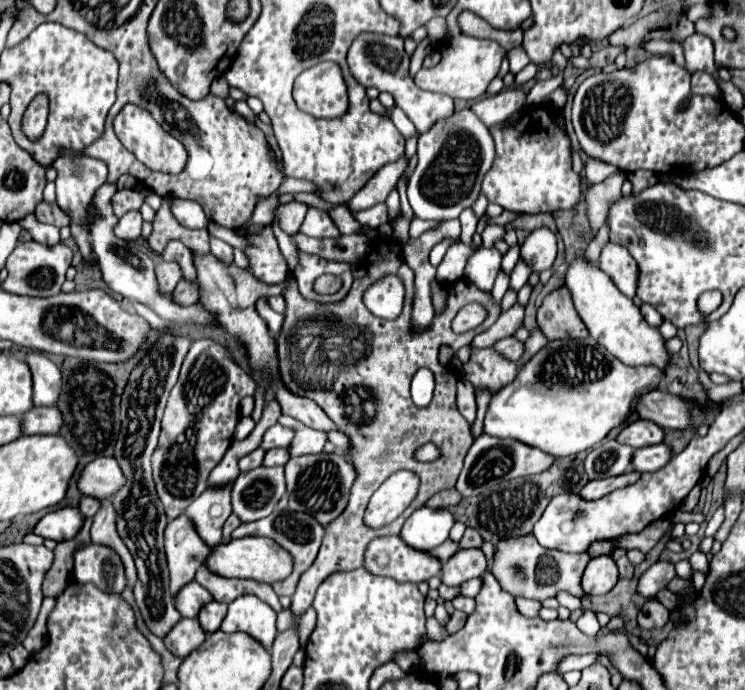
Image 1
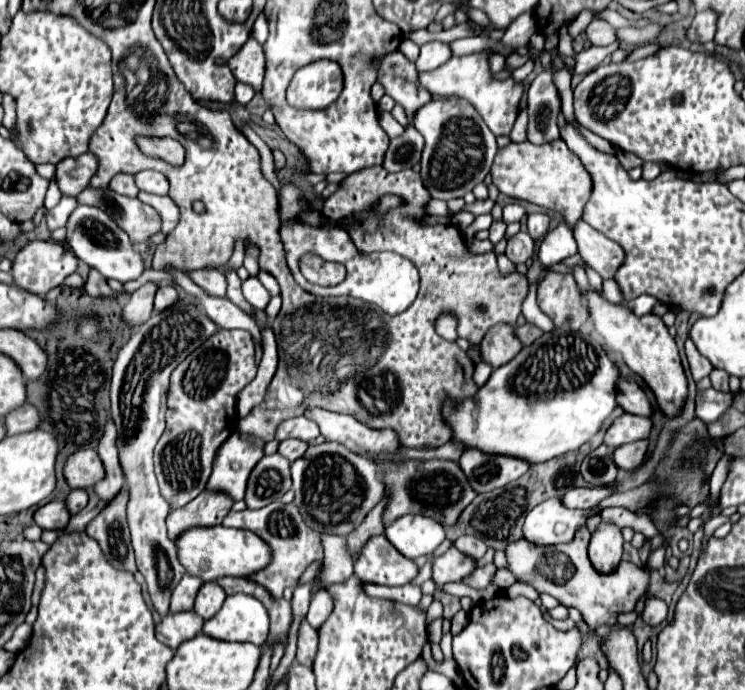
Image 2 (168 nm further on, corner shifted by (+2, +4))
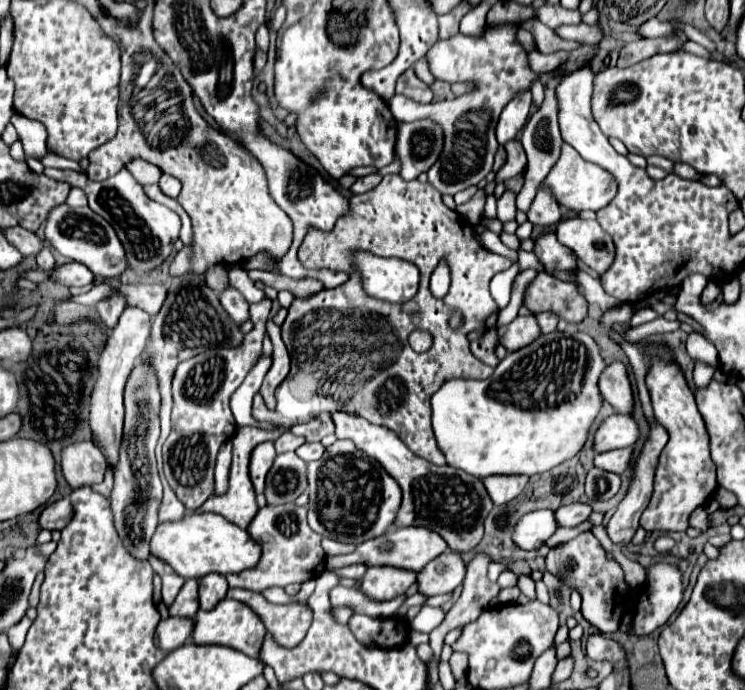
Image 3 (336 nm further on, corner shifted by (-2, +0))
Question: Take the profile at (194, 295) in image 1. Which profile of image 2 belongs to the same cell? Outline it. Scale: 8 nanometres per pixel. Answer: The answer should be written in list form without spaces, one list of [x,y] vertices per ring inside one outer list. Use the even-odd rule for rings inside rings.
[[[160,284],[158,290],[156,290],[156,298],[154,298],[154,310],[156,312],[166,310],[166,306],[170,306],[176,300],[178,300],[176,286],[172,286],[172,284]]]

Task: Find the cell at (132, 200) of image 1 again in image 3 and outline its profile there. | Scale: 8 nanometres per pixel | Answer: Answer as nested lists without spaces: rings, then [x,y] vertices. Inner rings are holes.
[[[132,160],[126,168],[130,170],[130,174],[134,176],[134,180],[136,180],[140,186],[156,184],[156,182],[158,182],[158,178],[162,176],[162,172],[160,172],[156,166],[146,164],[146,162],[142,162],[142,160],[136,160],[136,162]]]

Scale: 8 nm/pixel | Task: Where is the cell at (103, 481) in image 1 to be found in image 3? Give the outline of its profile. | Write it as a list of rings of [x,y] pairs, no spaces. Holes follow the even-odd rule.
[[[78,442],[62,450],[62,474],[72,488],[102,482],[106,468],[106,460],[94,442]]]

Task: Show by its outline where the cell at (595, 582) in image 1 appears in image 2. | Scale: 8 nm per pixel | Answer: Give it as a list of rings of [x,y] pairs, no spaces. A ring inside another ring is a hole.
[[[600,522],[598,528],[592,532],[592,540],[588,546],[594,568],[602,572],[614,570],[614,566],[618,566],[622,558],[622,544],[622,530],[612,522]]]

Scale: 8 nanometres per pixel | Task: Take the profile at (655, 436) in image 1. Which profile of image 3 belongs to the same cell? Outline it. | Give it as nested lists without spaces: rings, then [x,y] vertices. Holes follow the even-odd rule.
[[[612,414],[598,428],[594,448],[596,448],[596,452],[626,448],[626,446],[634,446],[638,442],[638,438],[640,438],[640,430],[632,416]]]

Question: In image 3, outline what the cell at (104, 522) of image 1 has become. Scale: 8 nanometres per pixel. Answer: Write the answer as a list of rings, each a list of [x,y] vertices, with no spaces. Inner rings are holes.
[[[128,306],[118,324],[114,326],[114,330],[108,336],[106,348],[100,356],[98,368],[98,380],[94,386],[94,394],[90,400],[90,426],[92,432],[96,436],[96,446],[100,448],[100,452],[104,454],[108,466],[112,470],[116,470],[118,464],[118,446],[122,446],[122,418],[124,418],[124,404],[122,404],[122,394],[124,394],[124,384],[134,368],[136,358],[142,354],[146,338],[150,336],[150,314],[146,314],[142,308],[136,306]]]

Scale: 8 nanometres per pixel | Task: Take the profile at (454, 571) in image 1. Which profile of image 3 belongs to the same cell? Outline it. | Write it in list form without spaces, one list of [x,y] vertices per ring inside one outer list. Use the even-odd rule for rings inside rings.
[[[446,550],[418,574],[418,590],[426,596],[452,592],[456,586],[462,584],[464,574],[466,566],[462,556],[454,550]]]

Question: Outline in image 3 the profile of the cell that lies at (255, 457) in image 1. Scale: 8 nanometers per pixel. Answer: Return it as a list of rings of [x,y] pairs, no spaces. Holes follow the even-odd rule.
[[[288,430],[284,432],[284,434],[280,434],[280,438],[274,442],[274,446],[276,446],[276,452],[280,454],[280,452],[290,452],[290,450],[296,450],[298,446],[302,446],[304,444],[304,438],[298,438],[298,436],[294,436],[294,434],[290,434]]]

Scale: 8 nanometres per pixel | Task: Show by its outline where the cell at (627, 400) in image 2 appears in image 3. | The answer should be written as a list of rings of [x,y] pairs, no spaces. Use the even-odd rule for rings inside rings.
[[[612,362],[600,376],[600,392],[606,402],[612,404],[612,408],[618,414],[632,416],[634,410],[634,392],[630,386],[628,376],[624,374],[624,364],[622,362]]]

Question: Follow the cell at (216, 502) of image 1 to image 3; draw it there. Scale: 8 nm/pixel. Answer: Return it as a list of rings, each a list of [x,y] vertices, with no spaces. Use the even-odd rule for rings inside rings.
[[[262,442],[252,450],[248,470],[250,470],[250,480],[254,482],[256,494],[264,492],[264,478],[266,478],[266,474],[270,470],[274,458],[276,458],[276,450],[274,450],[272,442]]]

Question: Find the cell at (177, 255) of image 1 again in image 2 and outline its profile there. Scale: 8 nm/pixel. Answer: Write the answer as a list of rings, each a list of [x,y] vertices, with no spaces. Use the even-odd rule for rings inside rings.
[[[194,270],[194,272],[188,272],[188,276],[210,296],[218,296],[218,298],[224,298],[226,296],[226,276],[220,272],[220,270]]]

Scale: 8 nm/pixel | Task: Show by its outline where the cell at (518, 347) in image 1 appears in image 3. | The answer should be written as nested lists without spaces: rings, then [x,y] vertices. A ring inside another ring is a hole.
[[[540,312],[536,318],[538,318],[538,326],[540,326],[542,334],[550,334],[556,330],[558,316],[554,312]]]

